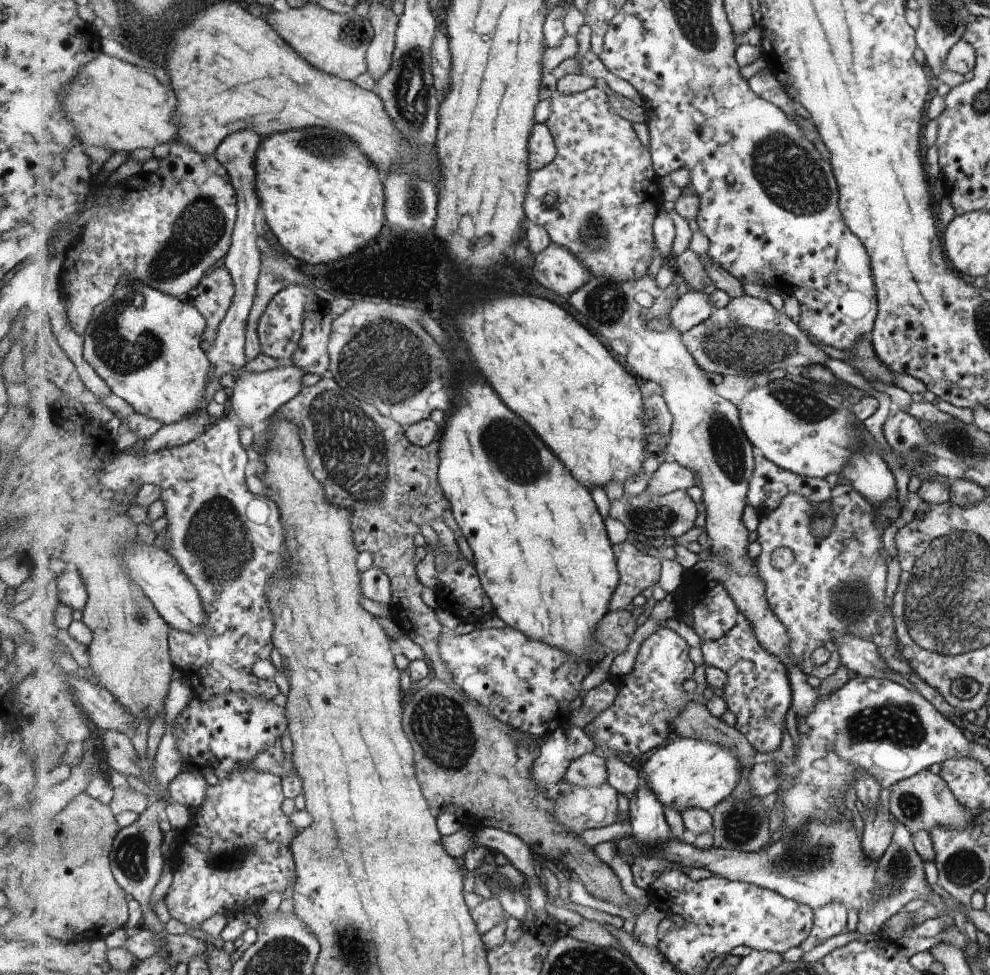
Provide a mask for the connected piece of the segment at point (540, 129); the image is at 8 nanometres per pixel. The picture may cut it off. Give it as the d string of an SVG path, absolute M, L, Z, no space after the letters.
M538 123L533 128L532 140L529 140L529 168L541 171L553 163L557 156L556 141L545 123Z

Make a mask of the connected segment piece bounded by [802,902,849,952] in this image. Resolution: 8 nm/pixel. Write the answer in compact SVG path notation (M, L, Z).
M829 902L824 908L815 910L814 928L810 941L802 945L804 952L817 948L819 942L824 943L828 938L841 934L847 928L847 906L841 902Z

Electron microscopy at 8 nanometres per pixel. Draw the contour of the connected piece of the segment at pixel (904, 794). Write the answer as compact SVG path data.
M928 769L917 772L914 776L899 780L894 783L889 790L888 812L897 820L910 834L915 834L919 830L925 833L931 828L951 828L951 830L961 830L971 824L973 813L966 811L959 804L956 804L951 790L940 780L938 775L932 774Z

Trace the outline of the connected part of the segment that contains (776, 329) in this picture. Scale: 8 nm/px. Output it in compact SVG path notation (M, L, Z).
M746 295L734 298L727 307L717 309L705 323L683 333L683 337L689 352L706 372L757 379L758 374L779 368L787 354L801 344L809 344L809 356L805 356L805 366L827 366L831 356L823 348L811 344L811 340L801 330L795 320L791 320L784 312L777 312L768 300Z

